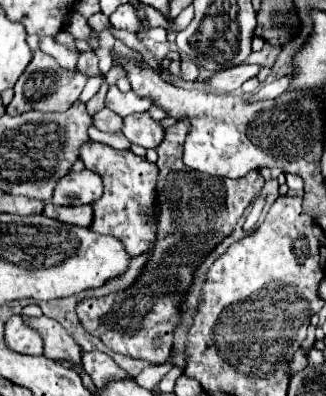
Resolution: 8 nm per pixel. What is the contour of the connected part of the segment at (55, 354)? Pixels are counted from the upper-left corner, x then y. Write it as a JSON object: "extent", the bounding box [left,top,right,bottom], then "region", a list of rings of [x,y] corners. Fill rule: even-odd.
{"extent":[24,315,82,365],"region":[[[44,315],[34,317],[34,319],[24,317],[24,321],[42,335],[44,355],[48,359],[70,361],[74,365],[82,365],[82,353],[80,353],[78,343],[66,333],[66,329],[58,321],[50,319],[50,317],[44,317]]]}

